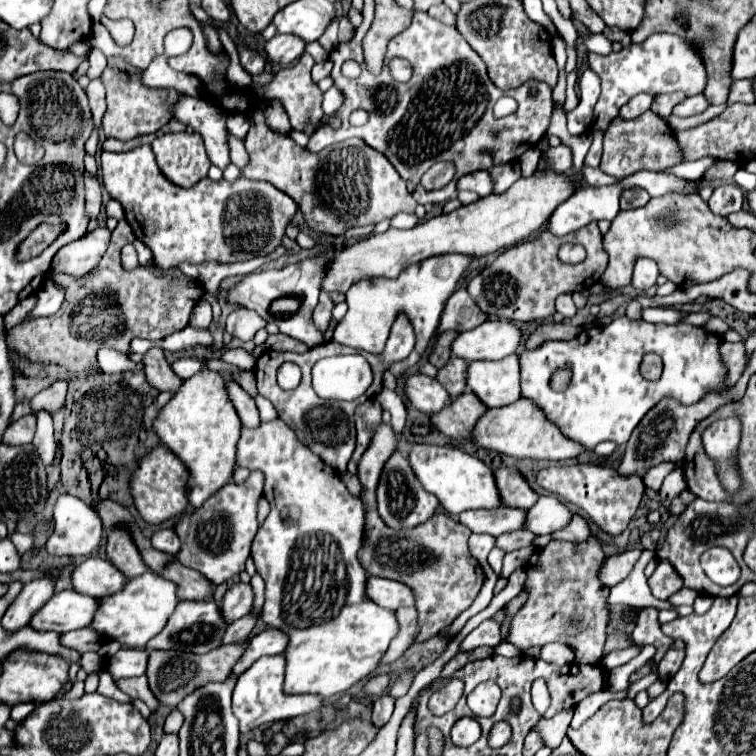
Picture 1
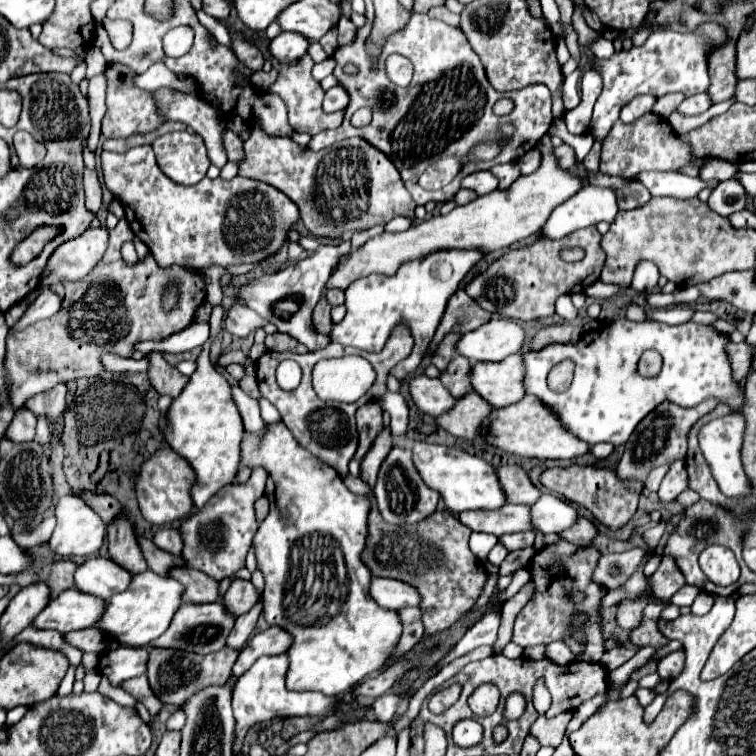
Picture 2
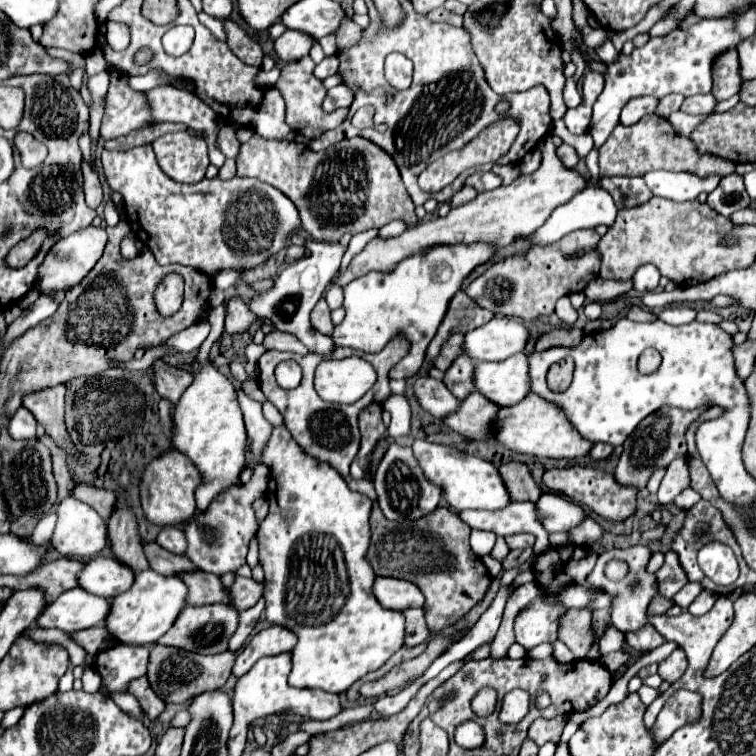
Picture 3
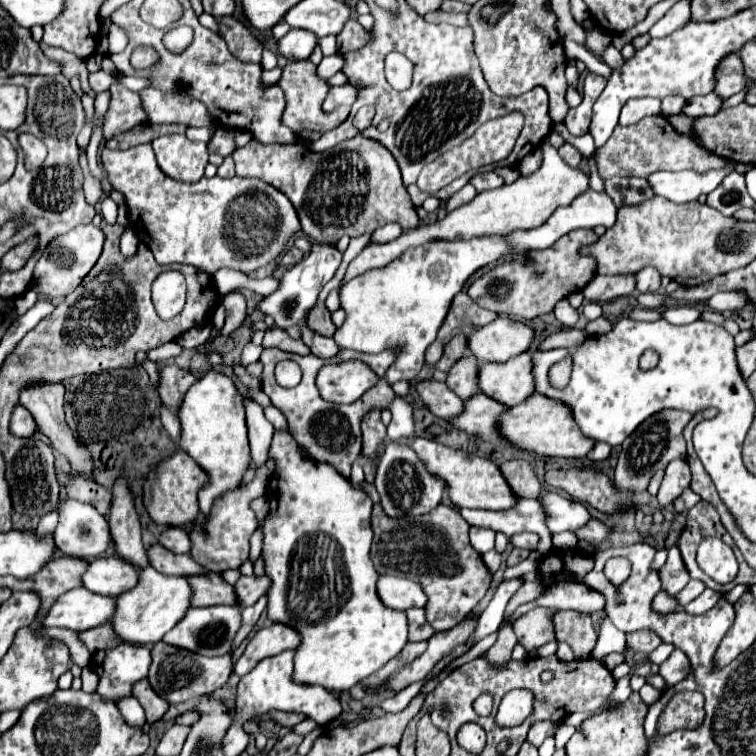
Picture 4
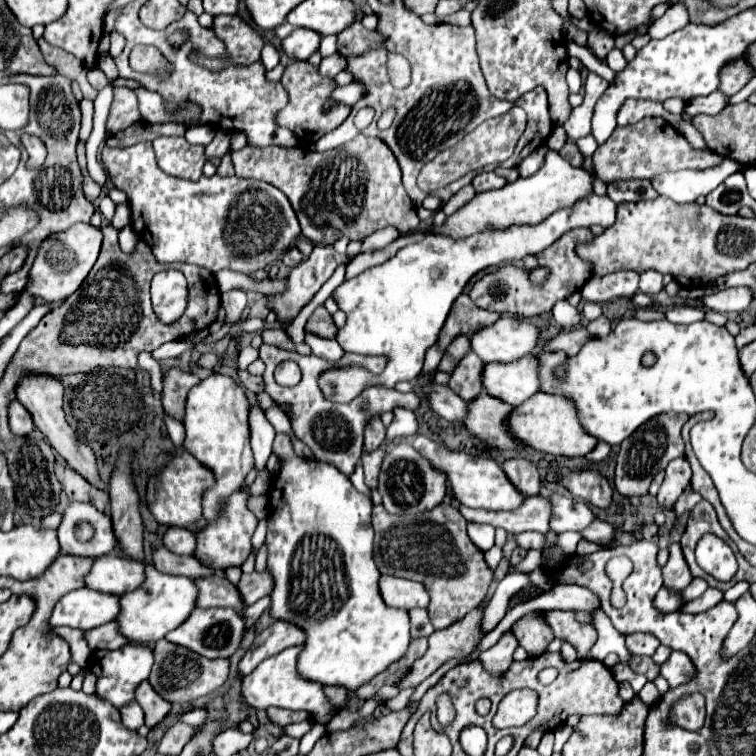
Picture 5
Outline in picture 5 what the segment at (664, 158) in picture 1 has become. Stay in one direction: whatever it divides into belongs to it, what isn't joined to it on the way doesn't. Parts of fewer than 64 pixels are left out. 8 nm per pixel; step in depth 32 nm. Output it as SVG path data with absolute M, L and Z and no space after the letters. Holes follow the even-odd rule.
M642 118L638 124L632 126L618 126L610 140L606 144L598 146L594 156L594 170L600 180L612 182L612 180L632 180L632 178L644 178L652 180L658 172L674 172L674 170L706 170L712 166L718 166L722 156L710 152L710 150L698 150L692 148L690 142L676 132L664 118Z

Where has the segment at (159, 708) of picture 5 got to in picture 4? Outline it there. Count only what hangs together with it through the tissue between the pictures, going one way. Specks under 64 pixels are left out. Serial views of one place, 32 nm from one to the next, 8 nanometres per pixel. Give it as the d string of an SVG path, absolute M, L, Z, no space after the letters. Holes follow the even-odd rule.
M138 680L138 684L134 684L132 688L132 696L138 698L138 702L142 704L142 708L146 710L146 720L148 724L154 724L156 720L162 718L162 714L168 710L166 700L162 700L148 684L148 680Z

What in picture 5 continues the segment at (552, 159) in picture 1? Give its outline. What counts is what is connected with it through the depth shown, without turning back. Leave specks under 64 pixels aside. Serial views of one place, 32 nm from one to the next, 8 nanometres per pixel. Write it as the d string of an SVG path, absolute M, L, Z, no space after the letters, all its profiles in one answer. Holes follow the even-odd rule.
M566 142L566 144L560 148L560 156L566 158L566 160L568 160L570 164L574 164L574 166L580 166L582 160L584 160L584 156L580 154L580 150L576 148L574 142Z

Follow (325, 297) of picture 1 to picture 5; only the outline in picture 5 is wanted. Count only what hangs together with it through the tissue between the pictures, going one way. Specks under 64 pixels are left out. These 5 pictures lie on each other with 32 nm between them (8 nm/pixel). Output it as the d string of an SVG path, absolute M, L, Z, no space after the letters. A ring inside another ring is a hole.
M318 306L314 310L314 314L308 318L306 330L312 332L312 334L316 334L316 336L322 336L322 338L334 338L338 328L334 326L332 316L328 314L328 310L324 306Z

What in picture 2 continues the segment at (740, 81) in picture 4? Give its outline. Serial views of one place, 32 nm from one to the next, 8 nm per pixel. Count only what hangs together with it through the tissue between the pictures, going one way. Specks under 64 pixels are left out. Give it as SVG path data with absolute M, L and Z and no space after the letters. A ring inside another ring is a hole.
M734 40L720 44L710 50L708 64L710 64L710 88L708 96L714 104L728 100L734 94L734 86L738 78L734 76Z

